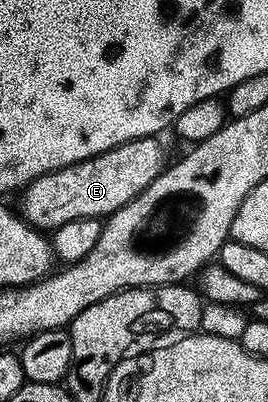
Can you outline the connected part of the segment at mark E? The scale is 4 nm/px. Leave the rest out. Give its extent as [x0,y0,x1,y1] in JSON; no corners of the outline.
[21,136,169,230]

